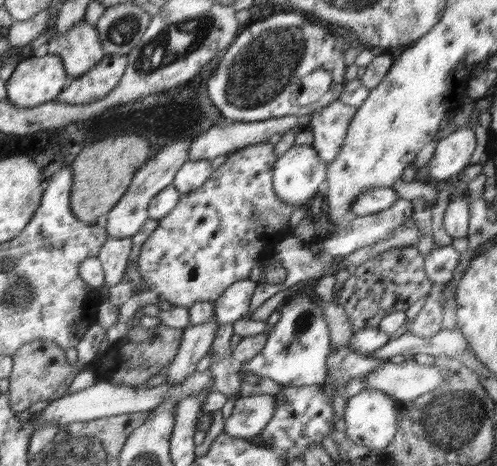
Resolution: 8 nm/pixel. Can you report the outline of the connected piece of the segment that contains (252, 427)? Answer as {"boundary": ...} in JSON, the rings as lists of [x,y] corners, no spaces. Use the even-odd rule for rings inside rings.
{"boundary":[[[249,395],[236,400],[230,417],[224,421],[223,433],[236,438],[257,438],[272,418],[275,409],[272,395]]]}

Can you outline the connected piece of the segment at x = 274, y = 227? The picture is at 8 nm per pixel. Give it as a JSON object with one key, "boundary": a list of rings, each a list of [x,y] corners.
{"boundary":[[[258,143],[255,145],[246,146],[234,153],[228,155],[224,161],[224,166],[213,170],[212,176],[204,182],[203,186],[196,188],[187,193],[181,193],[178,204],[167,214],[164,218],[158,221],[158,226],[148,237],[148,240],[142,245],[139,257],[137,258],[137,269],[140,276],[143,278],[143,283],[147,286],[146,290],[150,292],[158,292],[163,302],[170,302],[174,307],[186,307],[190,308],[196,301],[215,301],[231,284],[234,284],[238,280],[248,279],[250,276],[250,270],[266,259],[266,257],[273,253],[277,244],[286,237],[289,233],[286,232],[287,226],[292,216],[292,213],[297,209],[296,205],[286,204],[283,200],[280,200],[279,196],[273,191],[272,186],[272,171],[277,161],[277,156],[274,154],[275,144],[270,143]]]}

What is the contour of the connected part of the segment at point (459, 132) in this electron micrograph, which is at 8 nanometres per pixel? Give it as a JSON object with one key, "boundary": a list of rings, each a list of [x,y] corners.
{"boundary":[[[460,126],[448,136],[440,139],[436,151],[428,162],[425,178],[431,182],[448,181],[464,171],[476,148],[473,126]]]}

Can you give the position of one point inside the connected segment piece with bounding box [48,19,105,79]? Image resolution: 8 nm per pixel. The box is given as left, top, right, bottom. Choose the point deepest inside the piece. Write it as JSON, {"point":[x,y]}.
{"point":[80,48]}

